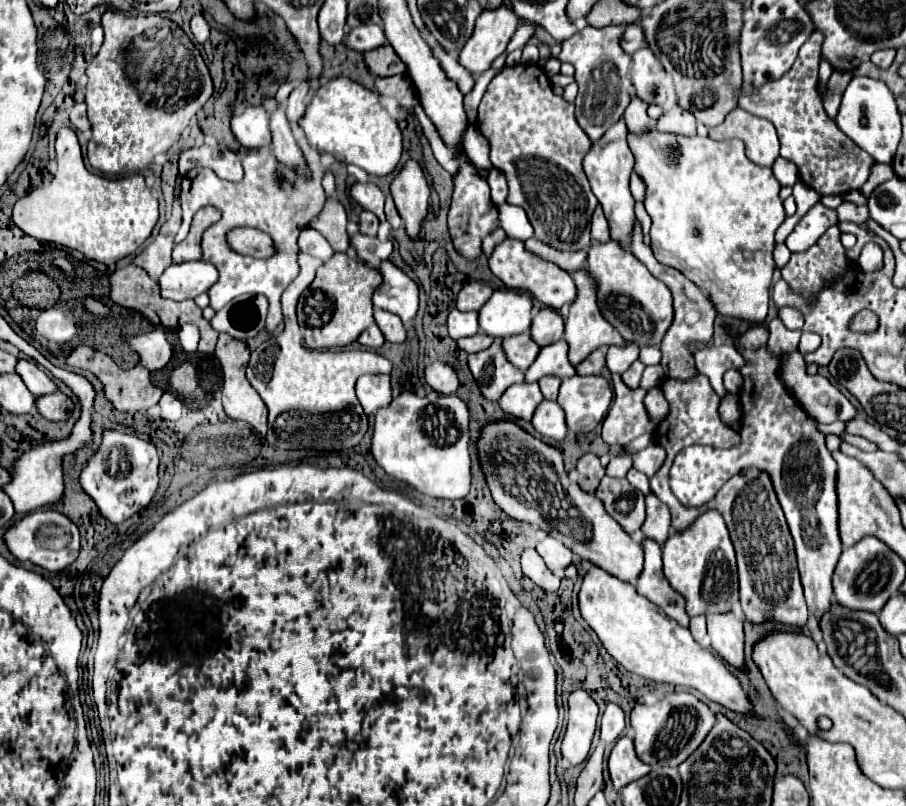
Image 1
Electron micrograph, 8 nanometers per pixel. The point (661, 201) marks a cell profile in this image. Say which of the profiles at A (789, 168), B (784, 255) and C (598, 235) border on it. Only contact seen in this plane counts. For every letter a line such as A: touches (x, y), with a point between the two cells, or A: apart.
A: touches (775, 176)
B: touches (772, 256)
C: apart

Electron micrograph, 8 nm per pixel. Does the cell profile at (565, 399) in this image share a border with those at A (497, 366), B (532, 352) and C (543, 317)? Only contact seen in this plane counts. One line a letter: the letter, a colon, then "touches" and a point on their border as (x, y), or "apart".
A: apart
B: apart
C: apart

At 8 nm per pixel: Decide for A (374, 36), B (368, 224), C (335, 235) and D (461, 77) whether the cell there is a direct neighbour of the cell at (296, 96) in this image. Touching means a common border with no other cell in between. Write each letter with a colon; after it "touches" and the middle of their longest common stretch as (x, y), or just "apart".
A: apart
B: apart
C: apart
D: apart

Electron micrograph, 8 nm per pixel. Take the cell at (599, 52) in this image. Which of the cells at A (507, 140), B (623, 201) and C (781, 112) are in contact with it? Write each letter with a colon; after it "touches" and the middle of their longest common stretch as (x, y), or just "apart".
A: touches (579, 124)
B: touches (607, 130)
C: apart

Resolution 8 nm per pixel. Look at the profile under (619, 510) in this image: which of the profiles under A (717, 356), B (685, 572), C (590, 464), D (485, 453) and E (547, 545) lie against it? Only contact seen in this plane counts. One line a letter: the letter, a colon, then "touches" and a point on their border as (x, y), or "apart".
A: apart
B: apart
C: touches (599, 483)
D: touches (613, 517)
E: apart

